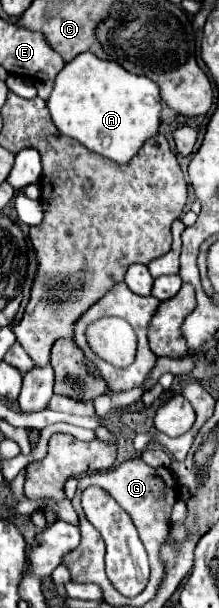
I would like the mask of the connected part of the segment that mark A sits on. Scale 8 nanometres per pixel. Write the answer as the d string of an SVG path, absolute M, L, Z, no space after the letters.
M85 52L65 64L57 74L47 108L61 134L79 140L89 150L117 164L127 164L147 140L159 134L163 106L159 88L153 80L129 74L119 64Z

